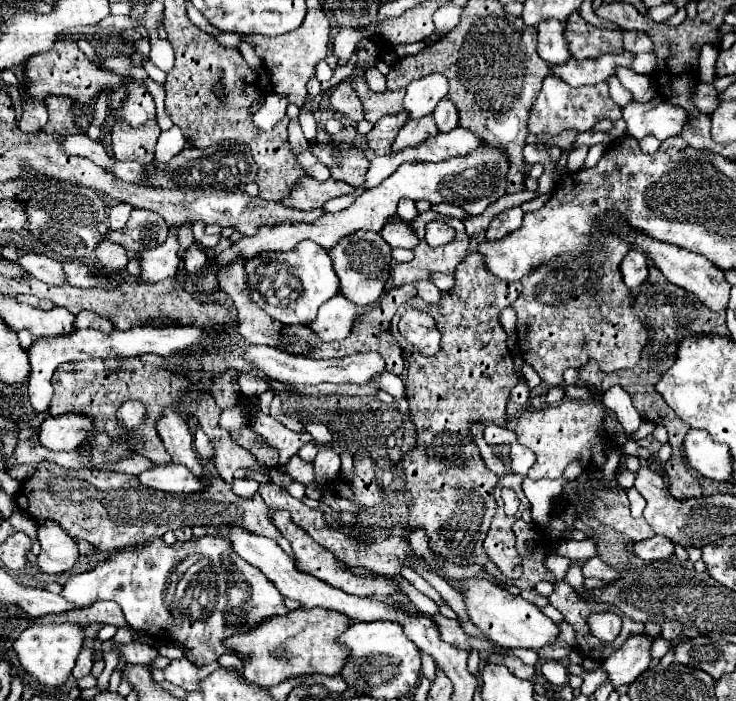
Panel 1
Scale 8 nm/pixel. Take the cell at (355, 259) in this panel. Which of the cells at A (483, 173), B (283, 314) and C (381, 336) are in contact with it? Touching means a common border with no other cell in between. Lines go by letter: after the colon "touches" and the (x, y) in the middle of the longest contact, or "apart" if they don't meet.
A: touches (352, 233)
B: touches (335, 271)
C: touches (376, 302)

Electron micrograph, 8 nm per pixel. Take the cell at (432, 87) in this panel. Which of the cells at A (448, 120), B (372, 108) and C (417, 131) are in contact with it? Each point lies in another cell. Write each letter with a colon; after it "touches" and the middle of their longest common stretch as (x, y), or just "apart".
A: touches (438, 102)
B: touches (403, 99)
C: touches (419, 117)

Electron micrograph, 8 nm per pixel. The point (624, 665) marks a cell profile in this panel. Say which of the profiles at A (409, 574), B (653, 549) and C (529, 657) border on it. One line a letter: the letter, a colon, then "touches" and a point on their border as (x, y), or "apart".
A: apart
B: apart
C: apart

